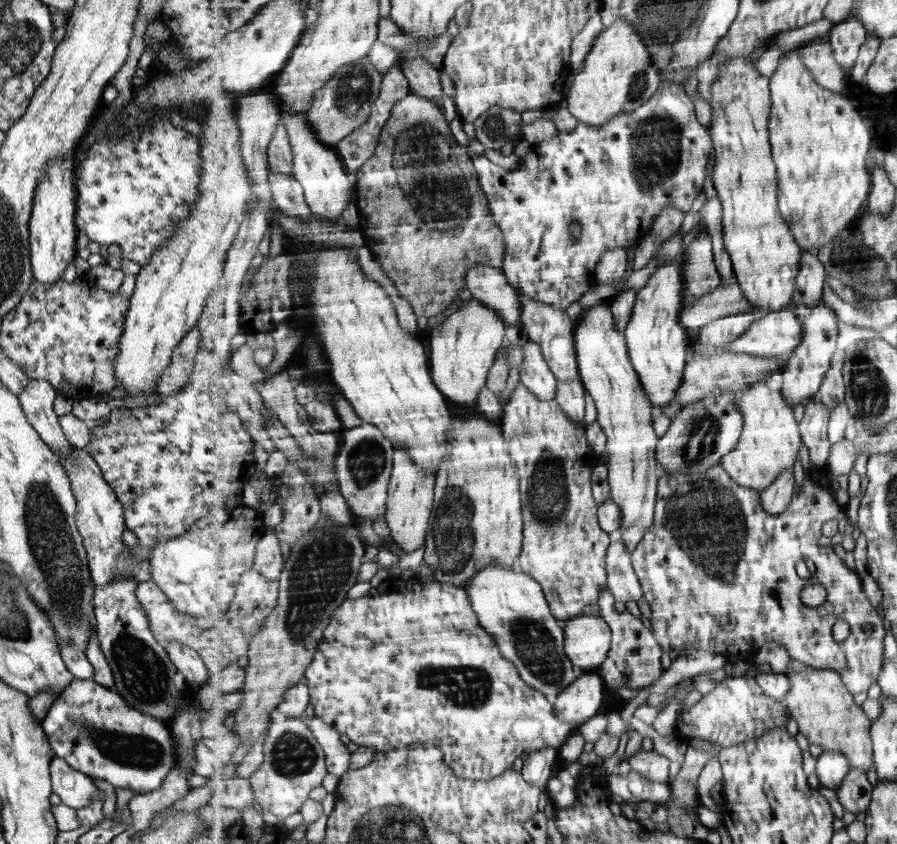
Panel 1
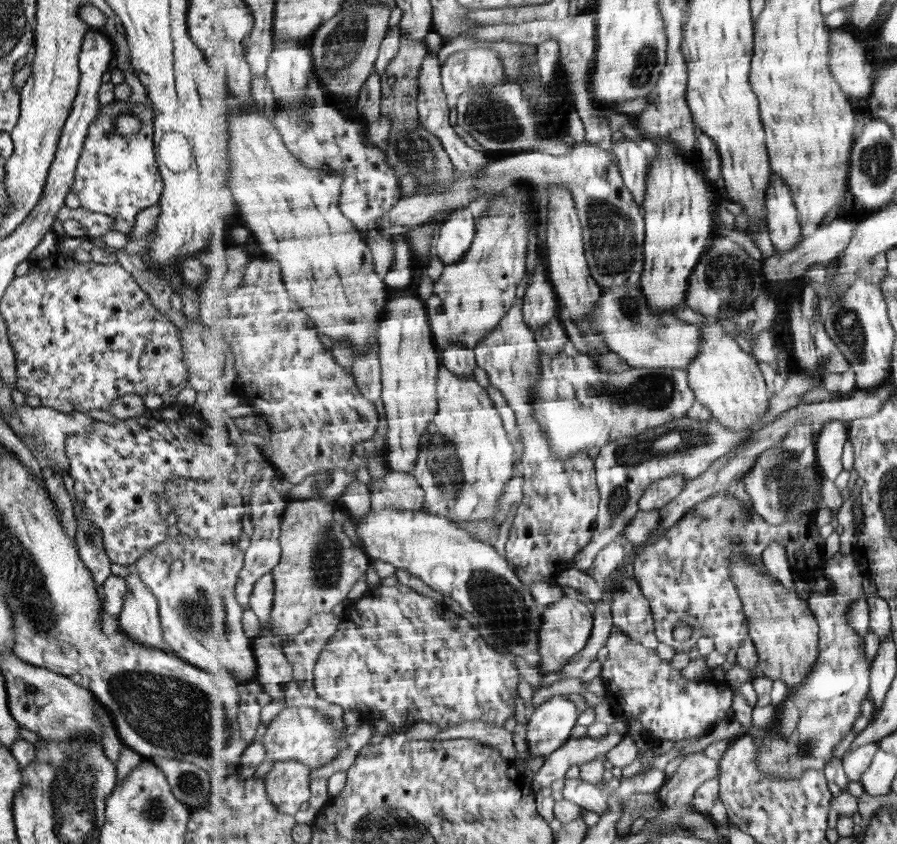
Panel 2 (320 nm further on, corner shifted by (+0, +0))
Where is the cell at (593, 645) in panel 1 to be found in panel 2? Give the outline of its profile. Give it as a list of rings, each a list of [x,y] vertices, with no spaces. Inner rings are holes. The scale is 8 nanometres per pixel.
[[[563,596],[546,606],[543,614],[543,624],[540,626],[540,671],[543,674],[555,672],[567,666],[573,656],[584,650],[588,640],[592,638],[595,616],[589,606],[581,600]]]

